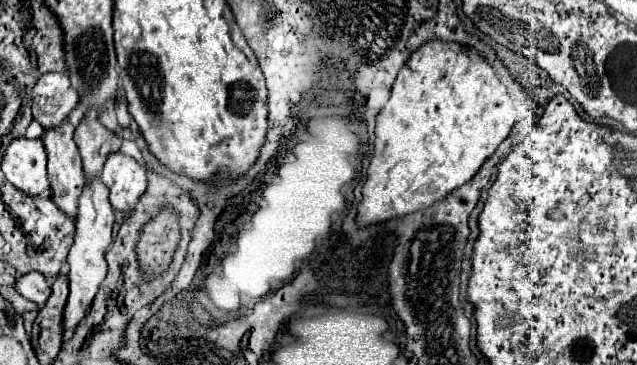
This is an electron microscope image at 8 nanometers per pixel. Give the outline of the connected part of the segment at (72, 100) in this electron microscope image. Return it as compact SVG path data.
M45 73L31 91L31 103L33 117L43 125L43 129L51 129L75 109L77 91L71 89L65 73Z

